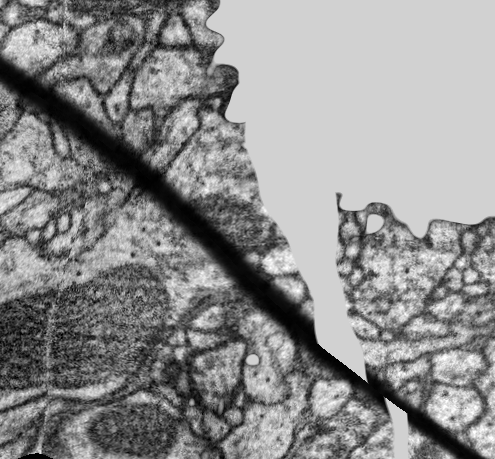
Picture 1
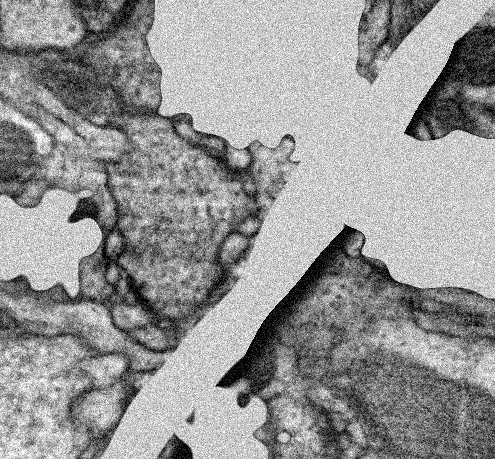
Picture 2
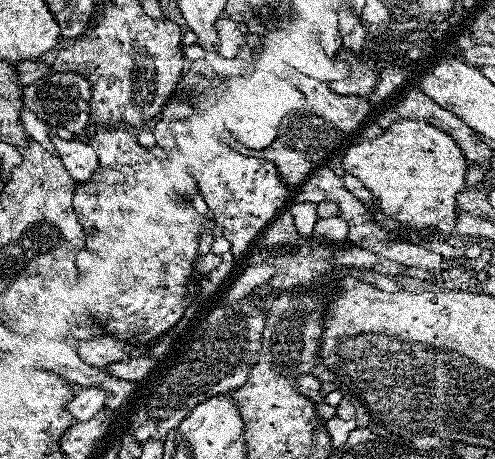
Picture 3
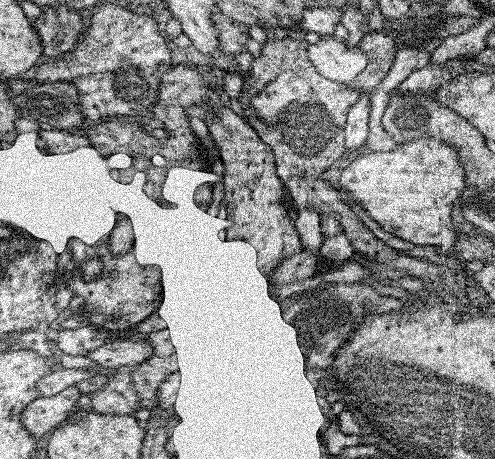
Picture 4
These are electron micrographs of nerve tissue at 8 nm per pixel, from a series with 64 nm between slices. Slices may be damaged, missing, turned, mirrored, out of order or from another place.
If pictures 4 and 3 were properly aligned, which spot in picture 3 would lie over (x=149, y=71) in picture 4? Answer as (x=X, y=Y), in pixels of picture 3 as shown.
(x=160, y=80)

